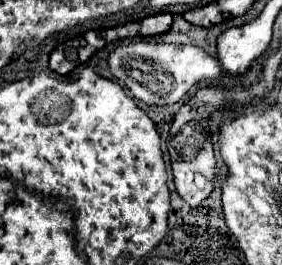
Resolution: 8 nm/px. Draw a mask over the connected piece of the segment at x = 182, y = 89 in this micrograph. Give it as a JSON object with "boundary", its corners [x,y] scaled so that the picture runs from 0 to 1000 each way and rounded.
{"boundary":[[[457,158],[387,204],[387,257],[401,287],[436,309],[465,355],[521,400],[642,392],[649,362],[720,302],[770,317],[784,257],[762,219],[699,174],[550,166],[550,158]]]}

